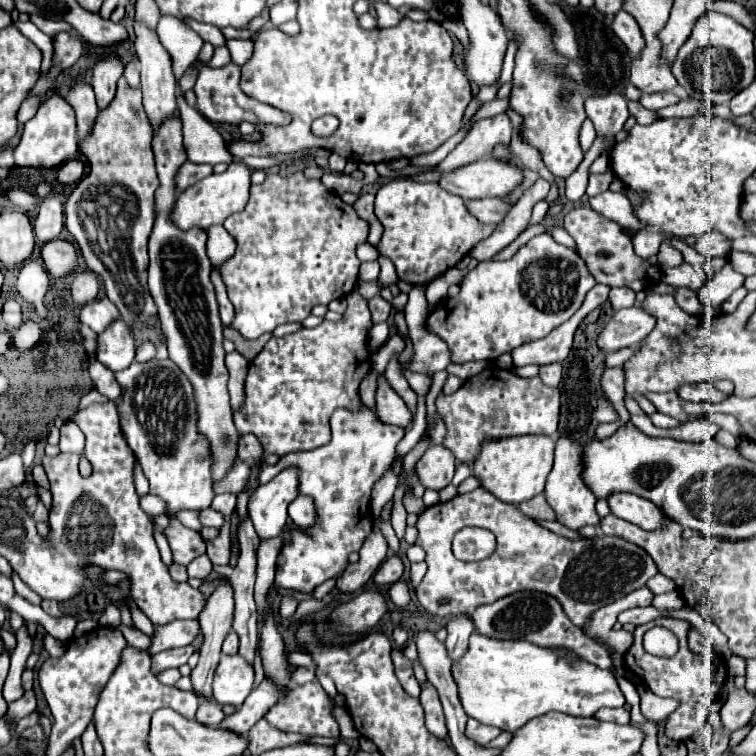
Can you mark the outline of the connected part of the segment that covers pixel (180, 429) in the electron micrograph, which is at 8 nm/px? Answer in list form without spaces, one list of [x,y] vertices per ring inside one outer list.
[[[150,360],[146,364],[132,362],[126,370],[114,376],[118,378],[118,384],[122,386],[122,400],[116,400],[116,406],[120,408],[124,438],[128,446],[132,448],[132,452],[136,454],[146,478],[150,480],[150,492],[158,494],[166,502],[166,516],[170,520],[170,525],[163,532],[172,548],[174,562],[188,566],[196,556],[206,553],[206,542],[198,531],[175,529],[176,514],[180,510],[202,510],[210,506],[214,498],[212,452],[210,452],[210,442],[206,440],[206,436],[198,432],[198,410],[196,410],[192,384],[186,378],[186,374],[176,368],[172,360]]]

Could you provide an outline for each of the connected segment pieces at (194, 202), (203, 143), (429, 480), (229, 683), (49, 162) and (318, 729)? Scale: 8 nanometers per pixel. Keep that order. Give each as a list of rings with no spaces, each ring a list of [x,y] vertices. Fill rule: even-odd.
[[[232,162],[224,174],[212,174],[206,180],[200,180],[198,184],[186,188],[178,194],[176,204],[170,212],[170,222],[180,230],[208,230],[214,224],[222,224],[228,216],[242,212],[248,202],[248,190],[250,190],[250,170],[242,162]]]
[[[178,94],[178,108],[182,114],[183,144],[188,152],[188,160],[194,164],[200,162],[230,164],[234,156],[224,148],[224,138],[212,126],[212,122],[184,102],[184,96],[180,94]]]
[[[430,446],[416,462],[416,474],[424,488],[442,490],[452,482],[456,470],[454,454],[444,446]]]
[[[222,656],[214,674],[214,698],[218,704],[240,706],[254,686],[254,668],[244,656]]]
[[[52,96],[40,104],[40,110],[32,120],[24,124],[22,140],[14,150],[14,164],[20,168],[38,168],[38,170],[52,170],[62,166],[70,156],[76,154],[76,116],[72,106],[60,98]]]
[[[312,680],[304,686],[296,686],[292,688],[282,702],[278,702],[274,708],[270,708],[270,712],[264,716],[266,720],[270,720],[270,724],[274,724],[280,730],[288,730],[288,732],[300,732],[306,736],[340,736],[340,728],[336,718],[332,716],[334,704],[330,700],[330,696],[324,692],[324,688],[320,686],[318,680]]]

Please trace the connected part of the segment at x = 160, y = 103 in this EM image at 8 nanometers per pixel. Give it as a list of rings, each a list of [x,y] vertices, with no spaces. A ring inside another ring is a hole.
[[[134,22],[134,34],[136,34],[134,48],[140,60],[140,74],[142,74],[140,90],[144,94],[144,108],[146,108],[146,114],[150,116],[152,126],[156,128],[166,116],[170,116],[170,112],[176,110],[176,76],[172,72],[172,58],[168,50],[160,44],[158,34],[150,30],[146,24]]]

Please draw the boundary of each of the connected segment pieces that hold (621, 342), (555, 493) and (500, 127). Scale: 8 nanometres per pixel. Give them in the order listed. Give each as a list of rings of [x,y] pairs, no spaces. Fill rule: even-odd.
[[[640,306],[618,310],[600,334],[600,348],[614,352],[626,346],[640,344],[656,326],[656,318]]]
[[[558,438],[556,440],[556,458],[554,458],[554,468],[548,476],[548,482],[546,482],[546,500],[548,504],[552,504],[554,512],[556,512],[556,518],[560,524],[572,528],[572,530],[580,530],[582,526],[586,524],[598,524],[600,522],[600,516],[596,514],[596,496],[592,494],[592,490],[584,484],[582,480],[582,470],[584,470],[584,462],[582,462],[582,450],[584,446],[574,442],[572,438]]]
[[[501,113],[492,118],[482,118],[472,126],[466,138],[438,164],[436,170],[450,172],[470,162],[490,158],[498,144],[508,146],[512,138],[512,123],[507,114]]]

